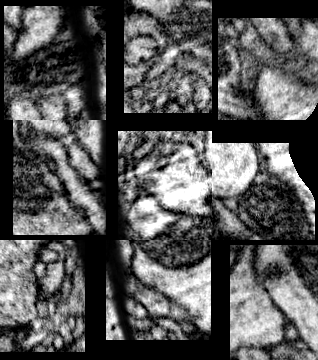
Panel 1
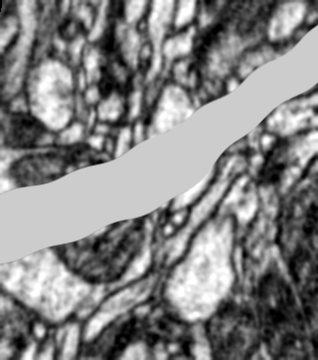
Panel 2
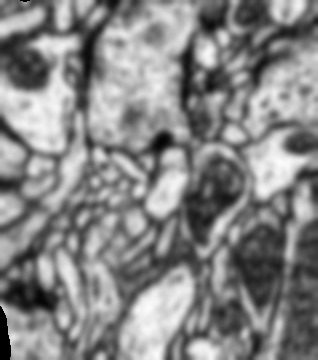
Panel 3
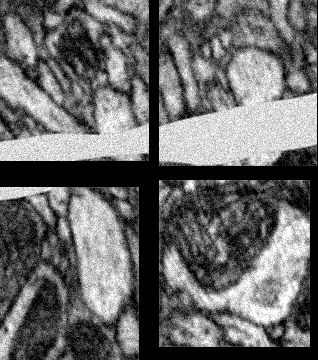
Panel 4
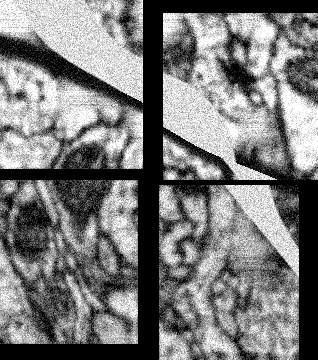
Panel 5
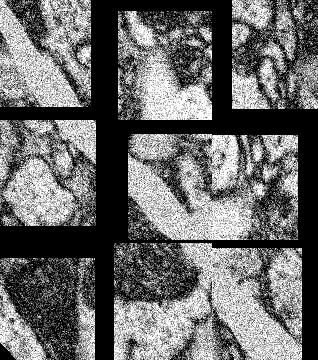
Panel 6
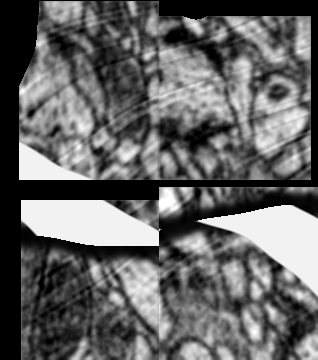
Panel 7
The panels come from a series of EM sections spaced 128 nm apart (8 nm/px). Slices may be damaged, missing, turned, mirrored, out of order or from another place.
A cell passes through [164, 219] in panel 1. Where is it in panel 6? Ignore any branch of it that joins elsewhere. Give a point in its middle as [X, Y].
[196, 190]

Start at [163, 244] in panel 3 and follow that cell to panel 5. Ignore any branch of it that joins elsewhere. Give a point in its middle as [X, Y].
[108, 260]

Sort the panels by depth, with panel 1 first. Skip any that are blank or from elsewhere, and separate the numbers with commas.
1, 6, 4, 2, 7, 3, 5

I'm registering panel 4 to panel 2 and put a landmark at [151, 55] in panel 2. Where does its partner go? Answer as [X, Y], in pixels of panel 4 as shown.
[129, 65]

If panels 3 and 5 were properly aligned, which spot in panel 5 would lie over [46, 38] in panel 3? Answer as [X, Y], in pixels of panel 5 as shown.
[283, 57]

